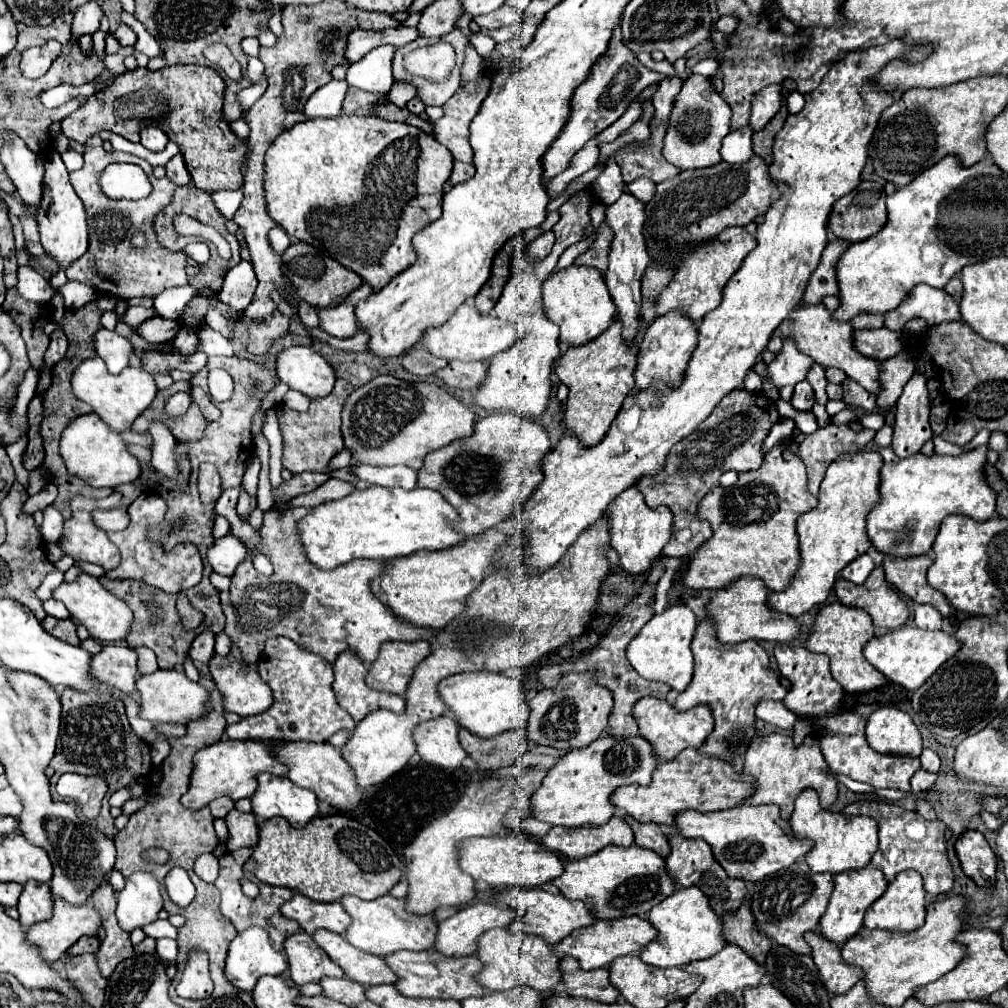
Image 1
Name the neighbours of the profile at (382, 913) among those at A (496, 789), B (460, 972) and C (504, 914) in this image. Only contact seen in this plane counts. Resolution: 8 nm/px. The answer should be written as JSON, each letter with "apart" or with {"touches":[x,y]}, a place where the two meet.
{"A":{"touches":[411,912]},"B":{"touches":[408,950]},"C":{"touches":[435,936]}}

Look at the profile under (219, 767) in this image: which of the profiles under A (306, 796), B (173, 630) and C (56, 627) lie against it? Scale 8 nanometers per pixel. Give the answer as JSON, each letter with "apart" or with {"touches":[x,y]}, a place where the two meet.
{"A":{"touches":[266,772]},"B":"apart","C":"apart"}

